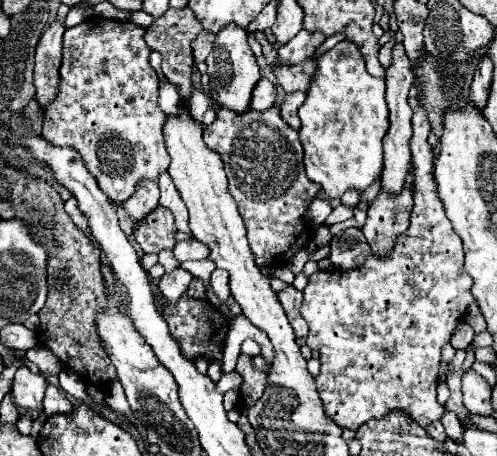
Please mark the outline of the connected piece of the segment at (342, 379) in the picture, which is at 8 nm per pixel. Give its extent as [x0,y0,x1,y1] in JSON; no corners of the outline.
[302,103,474,431]

